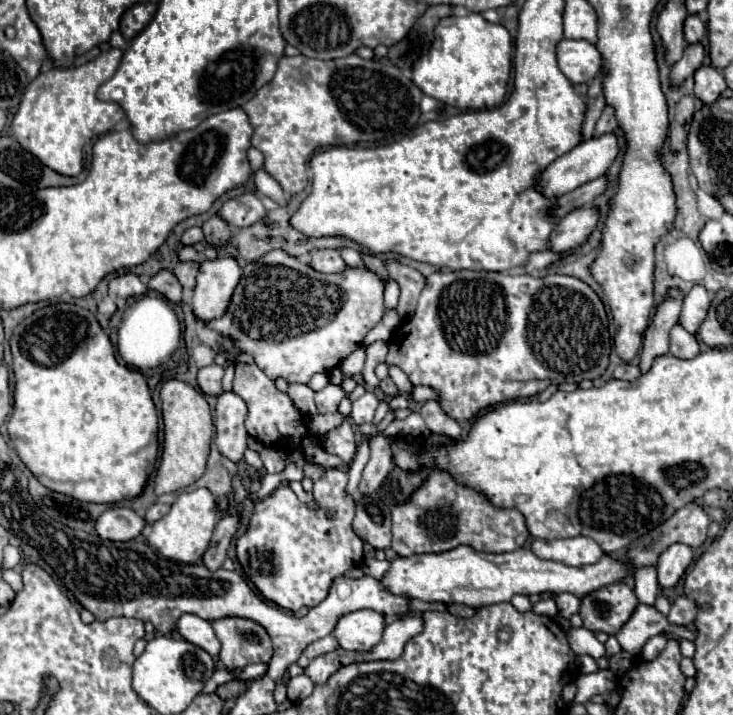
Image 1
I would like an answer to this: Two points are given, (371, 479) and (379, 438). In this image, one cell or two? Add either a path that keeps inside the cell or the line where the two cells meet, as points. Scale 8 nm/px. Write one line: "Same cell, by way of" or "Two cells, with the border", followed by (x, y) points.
Same cell, by way of (370, 468)

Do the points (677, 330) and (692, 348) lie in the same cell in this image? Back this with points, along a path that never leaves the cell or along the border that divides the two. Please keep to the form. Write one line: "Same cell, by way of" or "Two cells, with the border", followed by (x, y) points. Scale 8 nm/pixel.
Same cell, by way of (683, 339)

